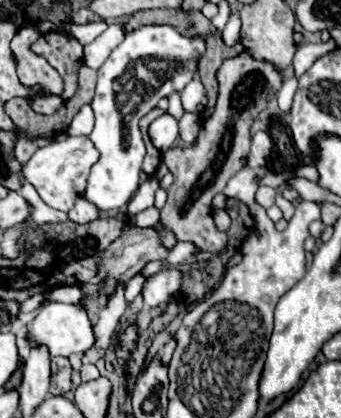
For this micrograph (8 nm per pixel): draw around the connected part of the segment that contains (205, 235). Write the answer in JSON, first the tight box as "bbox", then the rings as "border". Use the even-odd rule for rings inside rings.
{"bbox":[160,51,282,255],"border":[[[244,51],[222,63],[218,81],[220,93],[216,109],[212,117],[202,123],[194,147],[170,147],[162,155],[162,163],[174,175],[174,185],[168,189],[168,201],[160,211],[160,223],[174,231],[178,241],[190,241],[212,255],[220,253],[228,243],[228,235],[220,231],[212,219],[212,197],[220,193],[228,179],[246,165],[250,151],[250,125],[258,113],[266,109],[268,97],[276,95],[280,89],[282,75],[274,65],[258,61]]]}

